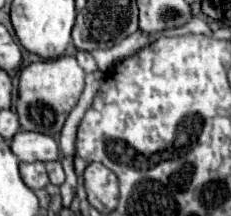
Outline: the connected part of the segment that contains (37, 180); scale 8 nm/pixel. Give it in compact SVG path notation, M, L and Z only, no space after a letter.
M21 163L19 169L21 169L21 177L23 177L25 185L33 191L43 189L49 183L49 177L47 177L43 163Z

